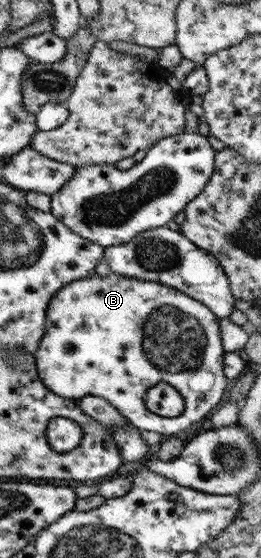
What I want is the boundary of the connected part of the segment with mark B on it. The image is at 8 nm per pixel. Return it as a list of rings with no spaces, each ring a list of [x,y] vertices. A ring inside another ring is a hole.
[[[96,273],[88,278],[74,281],[61,287],[48,302],[45,322],[44,333],[39,339],[37,350],[33,353],[35,362],[36,373],[40,381],[52,392],[60,397],[66,399],[74,399],[78,401],[84,396],[96,396],[105,399],[114,409],[117,409],[130,423],[137,427],[139,430],[145,429],[160,433],[164,437],[169,437],[172,433],[186,429],[192,423],[200,421],[204,418],[210,410],[222,399],[225,389],[230,387],[226,376],[223,374],[223,355],[225,354],[224,348],[221,344],[219,336],[219,318],[217,318],[205,305],[199,301],[192,299],[180,291],[168,288],[164,285],[158,284],[156,281],[144,281],[142,279],[134,279],[132,277],[122,277],[115,273],[108,274],[108,276],[98,276]],[[164,382],[171,385],[183,399],[183,410],[180,415],[176,417],[160,417],[154,413],[150,413],[144,407],[145,391],[157,383]]]

